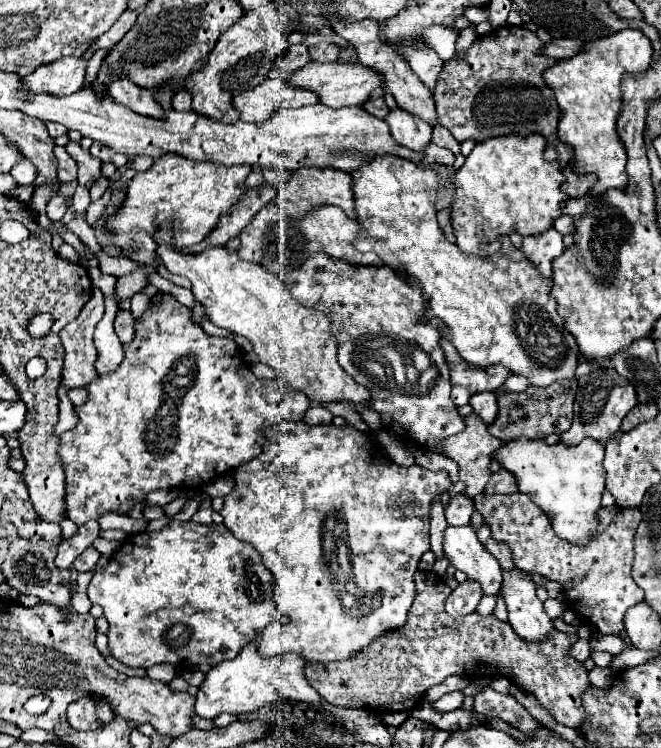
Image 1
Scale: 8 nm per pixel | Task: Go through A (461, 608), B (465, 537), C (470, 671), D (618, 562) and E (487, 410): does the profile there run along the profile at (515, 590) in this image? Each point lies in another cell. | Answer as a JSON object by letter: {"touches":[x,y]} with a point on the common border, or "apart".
{"A":"apart","B":{"touches":[502,582]},"C":{"touches":[525,640]},"D":{"touches":[522,570]},"E":"apart"}

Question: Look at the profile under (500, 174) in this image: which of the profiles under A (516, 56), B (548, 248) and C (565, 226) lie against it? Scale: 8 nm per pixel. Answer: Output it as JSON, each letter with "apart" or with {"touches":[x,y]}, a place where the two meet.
{"A":{"touches":[513,136]},"B":{"touches":[538,233]},"C":{"touches":[556,219]}}

